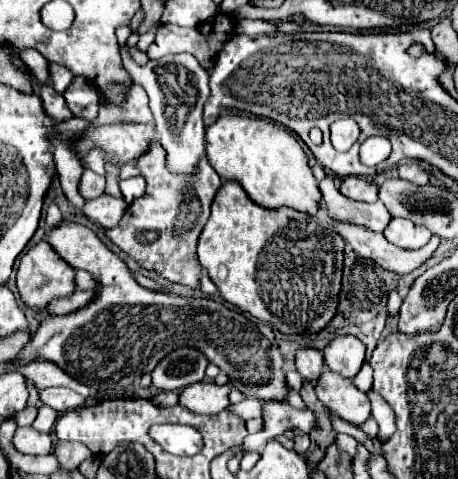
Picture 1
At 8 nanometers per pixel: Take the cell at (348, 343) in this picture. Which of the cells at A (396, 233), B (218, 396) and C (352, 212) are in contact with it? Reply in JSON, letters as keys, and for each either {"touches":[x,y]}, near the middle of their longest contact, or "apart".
{"A":"apart","B":"apart","C":"apart"}

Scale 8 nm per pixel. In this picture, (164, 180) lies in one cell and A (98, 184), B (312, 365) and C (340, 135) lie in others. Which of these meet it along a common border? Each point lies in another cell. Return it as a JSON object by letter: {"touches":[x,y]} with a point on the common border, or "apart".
{"A":"apart","B":"apart","C":"apart"}

